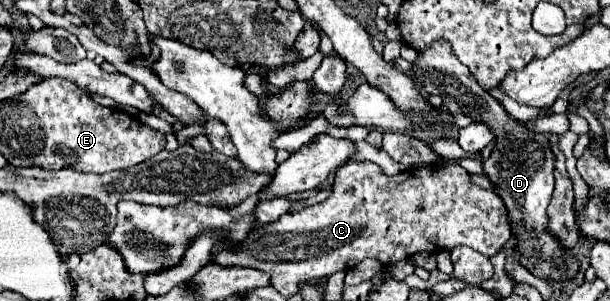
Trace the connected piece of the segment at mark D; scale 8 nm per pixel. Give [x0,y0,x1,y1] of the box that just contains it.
[411,40,579,282]

